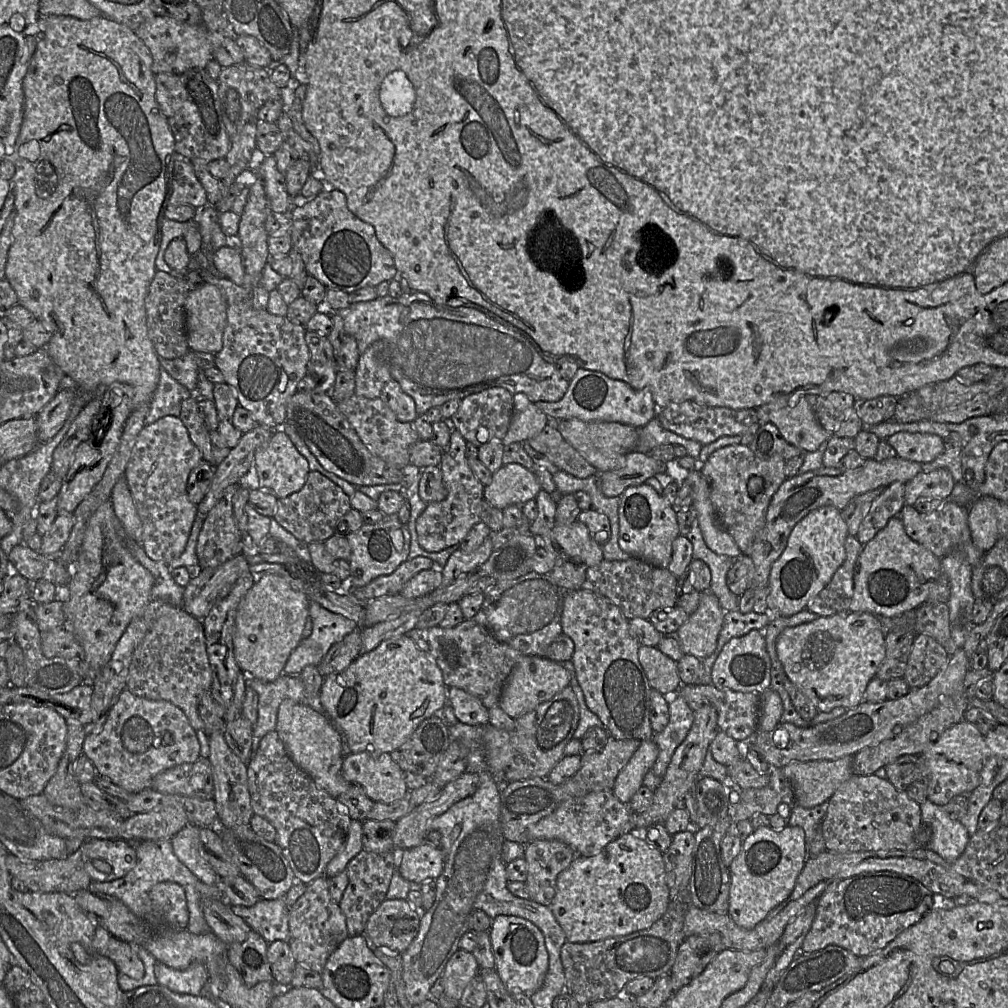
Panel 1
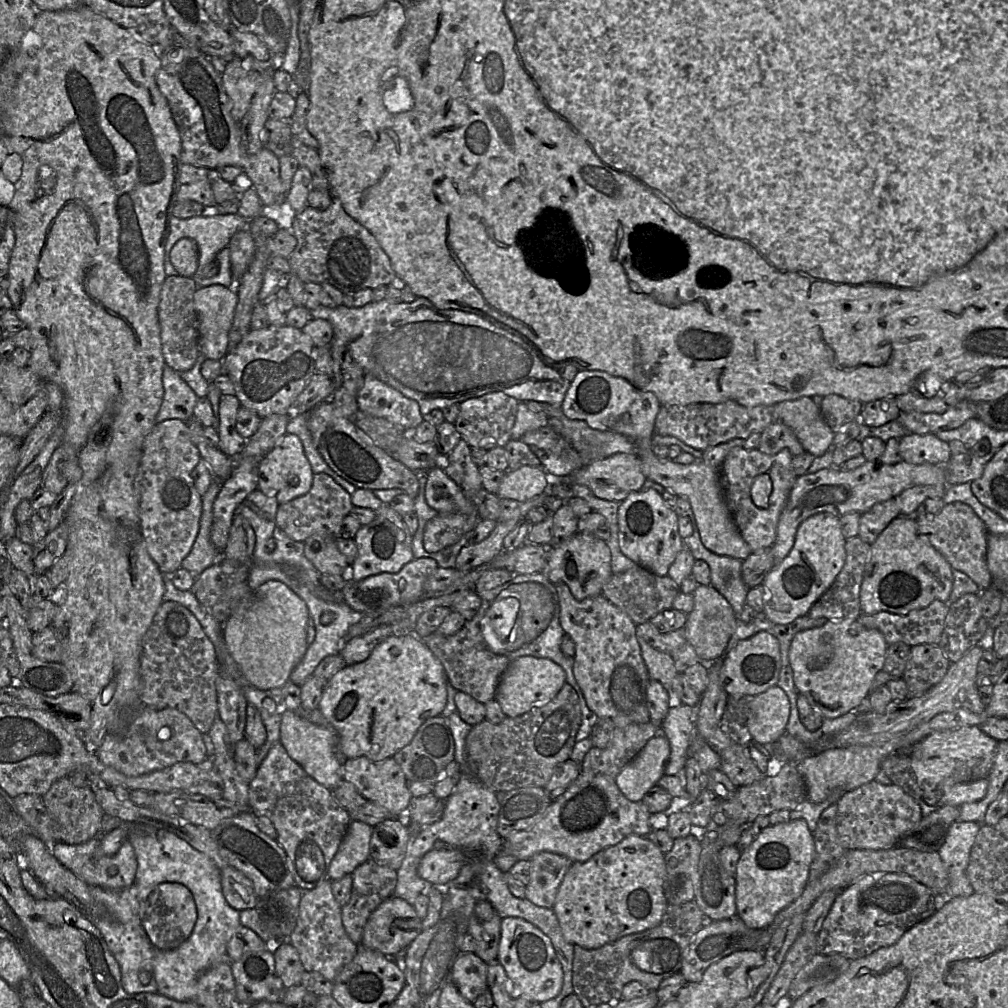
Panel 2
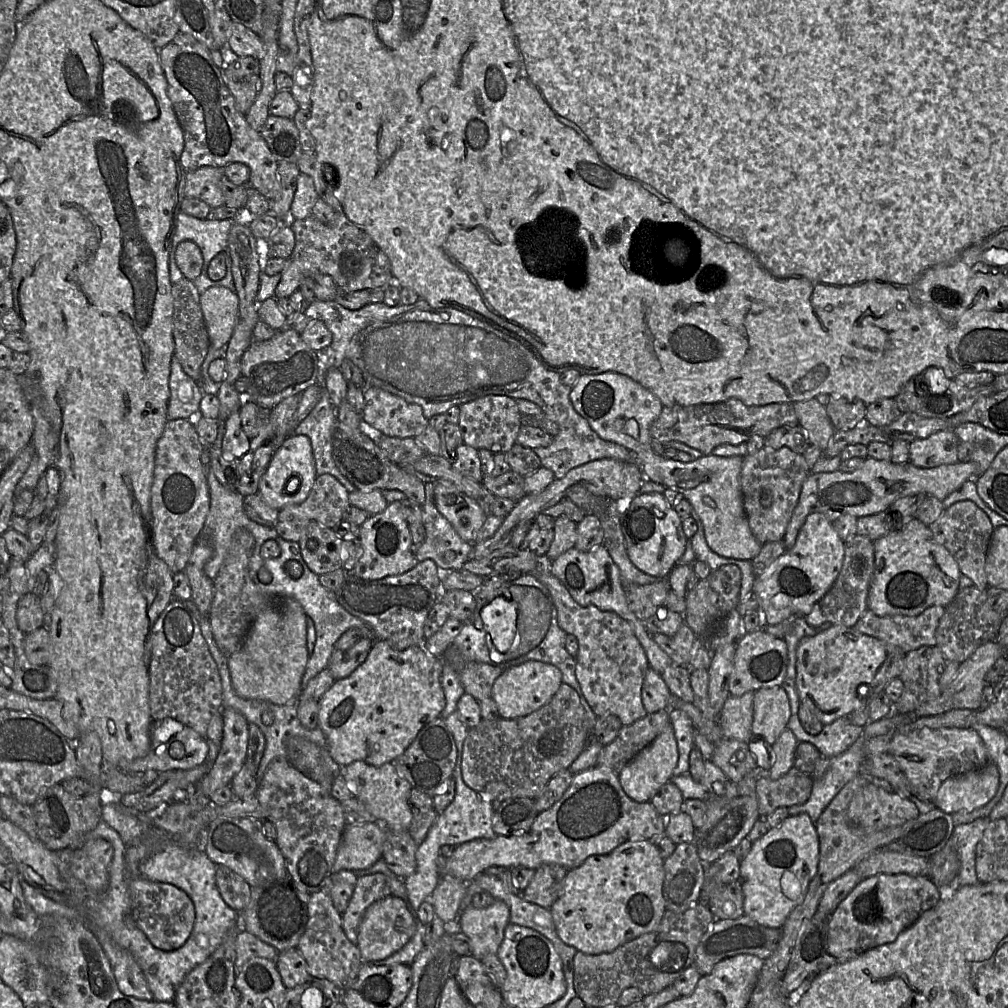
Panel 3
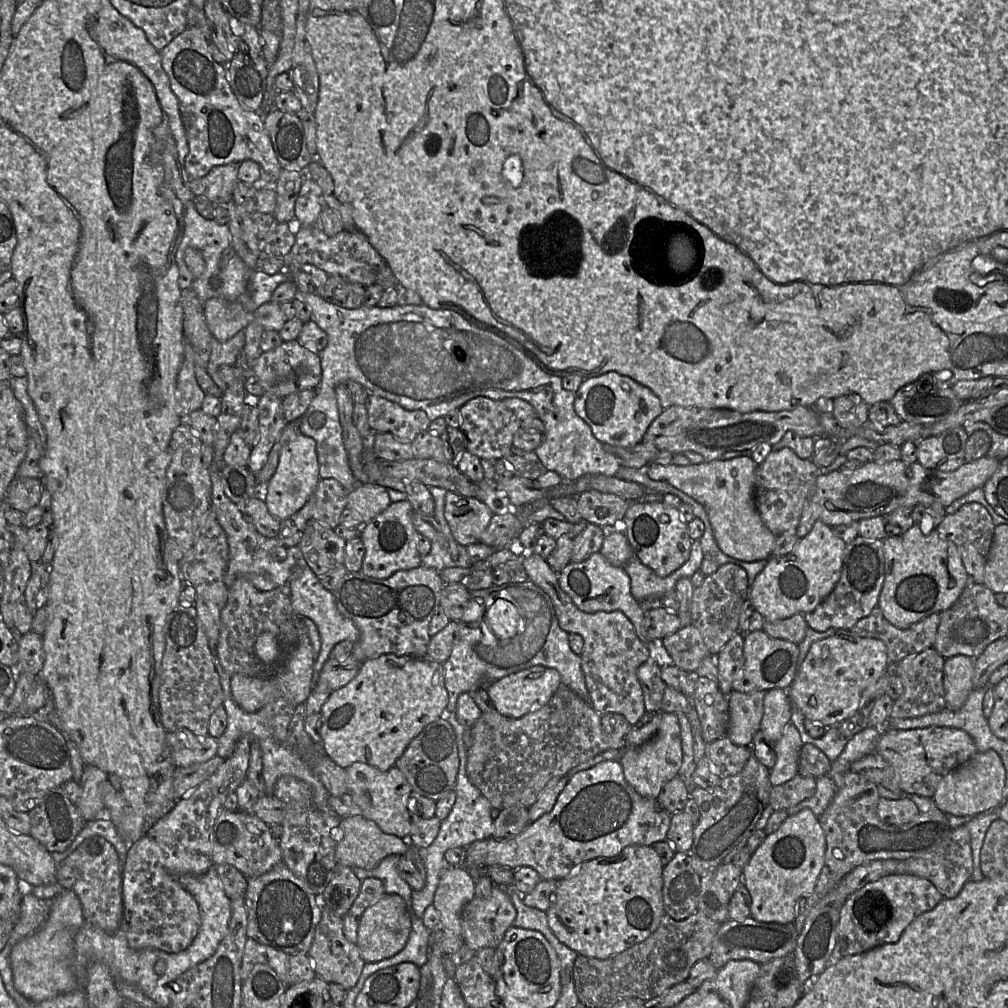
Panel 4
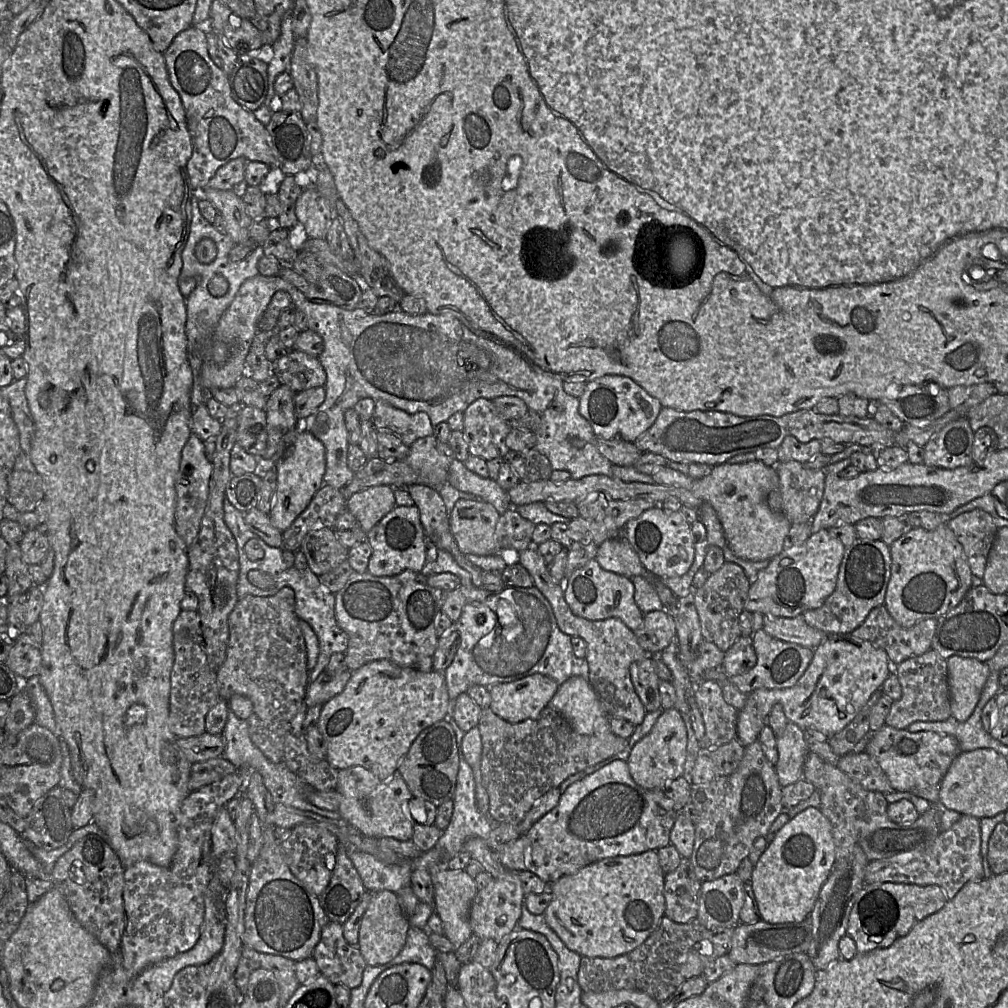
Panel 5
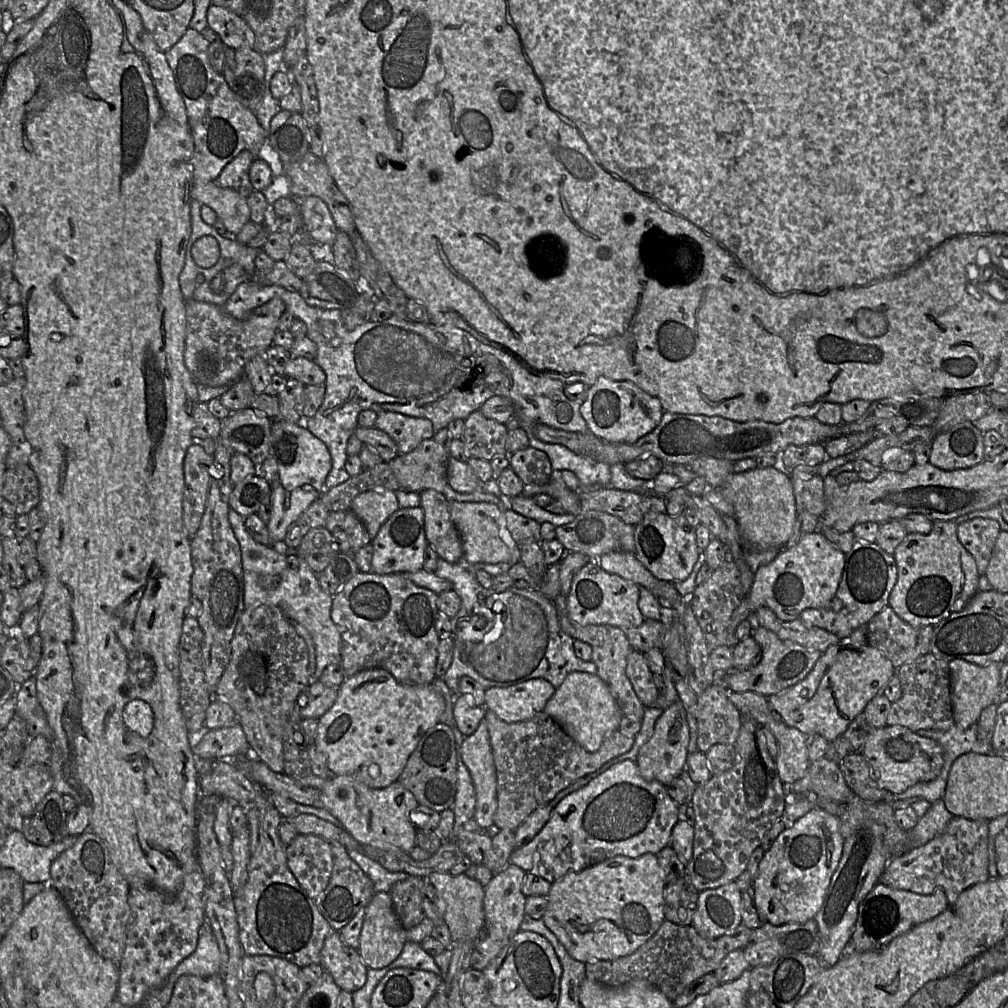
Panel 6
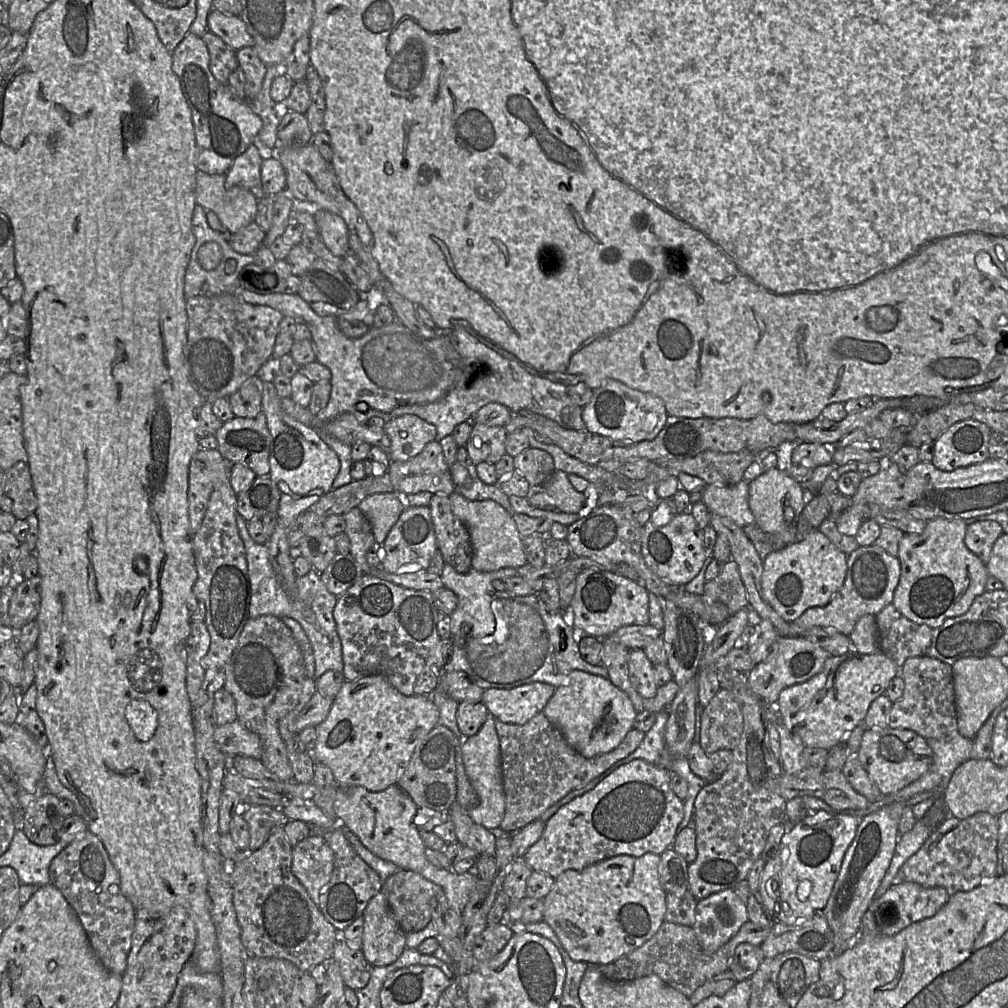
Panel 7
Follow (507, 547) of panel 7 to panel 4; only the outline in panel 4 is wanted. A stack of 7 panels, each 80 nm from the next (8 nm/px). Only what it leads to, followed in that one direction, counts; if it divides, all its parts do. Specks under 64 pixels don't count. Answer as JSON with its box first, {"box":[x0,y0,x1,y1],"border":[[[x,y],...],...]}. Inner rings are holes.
{"box":[444,491,493,546],"border":[[[448,491],[445,496],[444,516],[455,540],[464,546],[480,542],[493,512],[477,498]]]}

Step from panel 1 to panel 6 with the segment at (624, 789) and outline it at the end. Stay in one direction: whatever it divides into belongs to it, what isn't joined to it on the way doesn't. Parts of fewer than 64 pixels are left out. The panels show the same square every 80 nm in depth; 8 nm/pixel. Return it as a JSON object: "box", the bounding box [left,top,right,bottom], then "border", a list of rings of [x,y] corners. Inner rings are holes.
{"box":[635,700,689,785],"border":[[[678,700],[663,710],[663,713],[655,722],[652,736],[639,749],[635,762],[641,777],[646,781],[656,780],[664,785],[680,777],[686,766],[689,738],[687,712]]]}

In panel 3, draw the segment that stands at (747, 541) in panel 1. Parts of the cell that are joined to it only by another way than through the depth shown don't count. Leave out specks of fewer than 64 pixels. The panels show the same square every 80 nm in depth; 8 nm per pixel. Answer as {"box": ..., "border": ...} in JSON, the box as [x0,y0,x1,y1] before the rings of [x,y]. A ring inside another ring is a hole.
{"box":[740,446,811,544],"border":[[[783,446],[773,453],[767,453],[763,448],[755,454],[743,458],[740,473],[740,485],[743,494],[743,505],[749,527],[754,537],[761,544],[783,540],[793,511],[797,506],[802,485],[811,474],[802,454]],[[763,492],[770,492],[772,502],[769,507],[761,505]]]}

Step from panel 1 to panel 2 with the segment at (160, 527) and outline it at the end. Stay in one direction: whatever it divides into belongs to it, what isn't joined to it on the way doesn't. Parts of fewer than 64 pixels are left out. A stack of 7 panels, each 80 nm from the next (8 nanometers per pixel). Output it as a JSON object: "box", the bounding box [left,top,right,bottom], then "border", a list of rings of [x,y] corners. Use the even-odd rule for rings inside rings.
{"box":[136,420,202,575],"border":[[[182,420],[159,422],[145,437],[136,475],[136,488],[140,495],[139,517],[148,553],[163,574],[171,575],[182,568],[182,562],[199,532],[202,496],[194,486],[192,471],[200,459],[187,423]]]}

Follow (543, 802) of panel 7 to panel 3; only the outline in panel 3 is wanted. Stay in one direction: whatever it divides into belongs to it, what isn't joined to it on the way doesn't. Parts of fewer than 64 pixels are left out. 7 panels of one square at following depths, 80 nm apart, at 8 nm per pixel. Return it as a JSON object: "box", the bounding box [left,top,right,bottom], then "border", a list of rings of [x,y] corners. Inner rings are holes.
{"box":[463,683,590,802],"border":[[[562,683],[548,703],[526,716],[514,719],[482,719],[477,726],[472,727],[464,741],[463,779],[470,788],[485,794],[493,801],[503,802],[514,797],[537,799],[555,774],[570,768],[588,744],[590,737],[589,723],[577,691]]]}

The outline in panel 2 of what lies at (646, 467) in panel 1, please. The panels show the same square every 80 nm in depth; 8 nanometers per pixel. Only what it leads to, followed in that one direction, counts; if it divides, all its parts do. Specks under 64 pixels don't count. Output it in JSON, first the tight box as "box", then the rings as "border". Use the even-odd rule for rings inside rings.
{"box":[569,453,647,502],"border":[[[625,453],[591,461],[569,478],[573,484],[588,487],[598,498],[617,502],[641,491],[647,479],[639,456]]]}

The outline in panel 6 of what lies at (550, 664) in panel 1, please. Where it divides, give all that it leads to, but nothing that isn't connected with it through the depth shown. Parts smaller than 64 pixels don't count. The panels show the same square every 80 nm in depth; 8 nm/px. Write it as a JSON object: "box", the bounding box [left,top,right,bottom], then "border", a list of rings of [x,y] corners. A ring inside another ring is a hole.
{"box":[485,678,556,723],"border":[[[543,678],[486,689],[485,707],[507,723],[523,722],[544,711],[556,688]]]}

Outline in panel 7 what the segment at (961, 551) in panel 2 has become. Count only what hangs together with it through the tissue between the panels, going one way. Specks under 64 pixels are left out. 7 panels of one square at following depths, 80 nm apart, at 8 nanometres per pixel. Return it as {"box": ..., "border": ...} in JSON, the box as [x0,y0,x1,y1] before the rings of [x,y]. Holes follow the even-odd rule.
{"box":[964,521,1004,564],"border":[[[977,521],[967,525],[964,542],[967,548],[987,564],[997,538],[1004,533],[996,521]]]}

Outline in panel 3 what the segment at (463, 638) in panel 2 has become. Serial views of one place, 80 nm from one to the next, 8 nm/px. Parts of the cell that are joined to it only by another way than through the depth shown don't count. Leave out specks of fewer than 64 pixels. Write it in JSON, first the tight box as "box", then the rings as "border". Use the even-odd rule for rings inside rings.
{"box":[442,644,504,702],"border":[[[452,644],[446,649],[442,659],[458,672],[465,692],[479,702],[491,697],[493,685],[504,671],[499,665],[466,661]]]}

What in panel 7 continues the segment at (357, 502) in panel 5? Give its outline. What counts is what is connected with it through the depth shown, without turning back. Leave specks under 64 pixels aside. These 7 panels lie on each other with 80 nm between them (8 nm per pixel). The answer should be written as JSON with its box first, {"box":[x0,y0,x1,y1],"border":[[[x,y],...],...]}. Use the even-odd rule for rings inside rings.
{"box":[358,492,406,545],"border":[[[396,492],[370,495],[358,505],[358,508],[371,523],[375,542],[381,545],[406,509],[404,497]]]}

